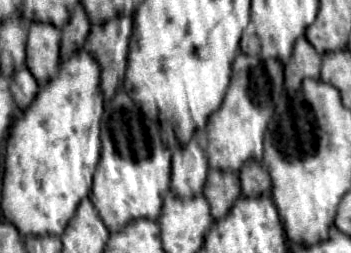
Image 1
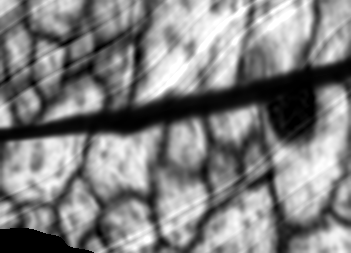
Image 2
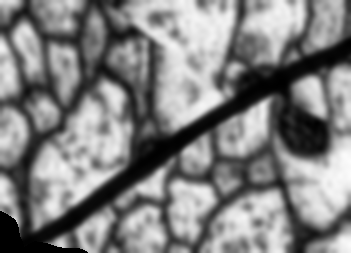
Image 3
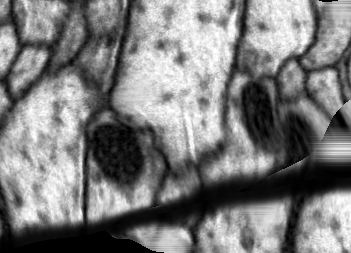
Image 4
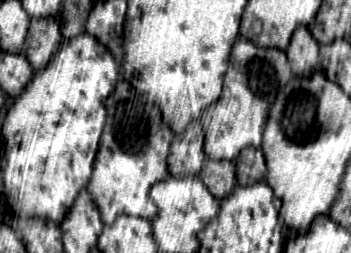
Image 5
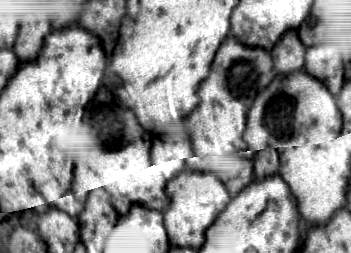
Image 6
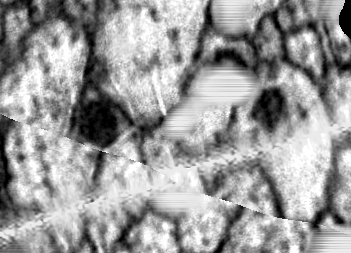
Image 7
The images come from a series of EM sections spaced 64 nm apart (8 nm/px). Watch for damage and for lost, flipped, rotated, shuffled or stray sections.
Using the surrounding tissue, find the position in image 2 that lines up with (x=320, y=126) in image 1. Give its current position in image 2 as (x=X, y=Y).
(x=315, y=103)

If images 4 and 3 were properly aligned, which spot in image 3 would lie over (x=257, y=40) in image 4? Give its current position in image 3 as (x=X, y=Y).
(x=254, y=20)

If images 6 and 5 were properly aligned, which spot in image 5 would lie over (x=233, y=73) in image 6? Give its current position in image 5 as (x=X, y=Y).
(x=250, y=68)

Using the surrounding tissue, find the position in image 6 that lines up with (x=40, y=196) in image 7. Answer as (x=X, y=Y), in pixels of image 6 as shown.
(x=25, y=197)

